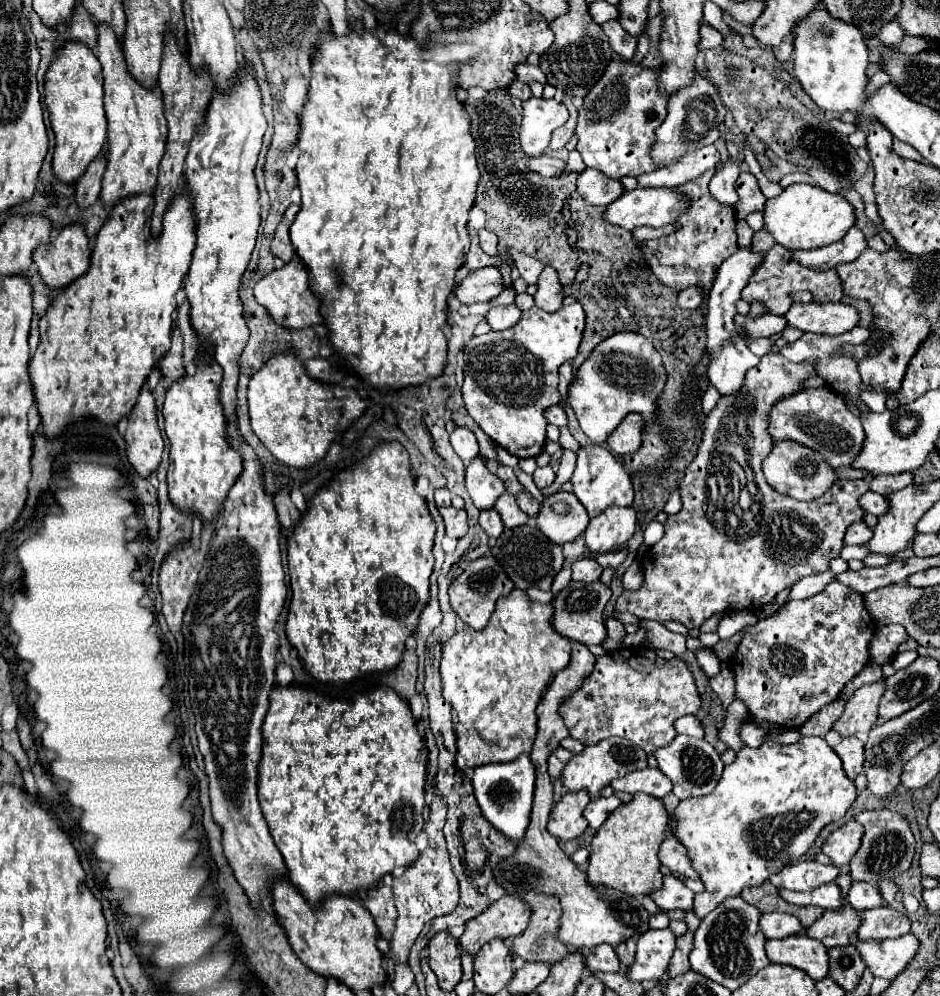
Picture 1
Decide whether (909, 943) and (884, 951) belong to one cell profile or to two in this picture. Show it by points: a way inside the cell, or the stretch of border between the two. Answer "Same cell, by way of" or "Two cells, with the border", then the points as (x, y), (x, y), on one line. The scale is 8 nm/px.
Same cell, by way of (896, 947)

